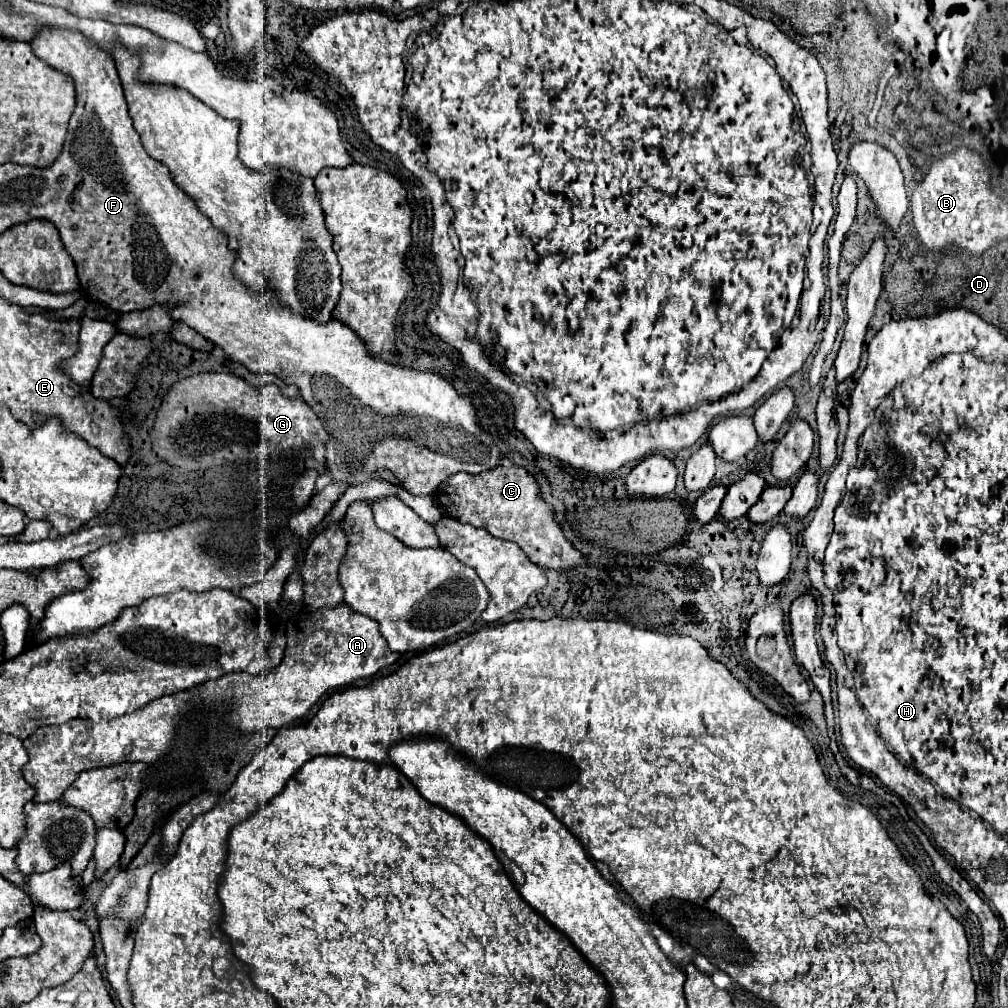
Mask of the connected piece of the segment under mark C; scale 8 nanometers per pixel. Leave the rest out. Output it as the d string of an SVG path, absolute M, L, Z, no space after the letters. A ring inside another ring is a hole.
M494 467L492 471L468 475L450 475L434 493L436 505L442 513L452 515L460 523L486 529L490 535L506 541L514 541L528 555L528 559L540 567L560 569L582 563L582 555L566 541L558 523L552 517L552 507L538 495L538 485L530 473L522 467Z

